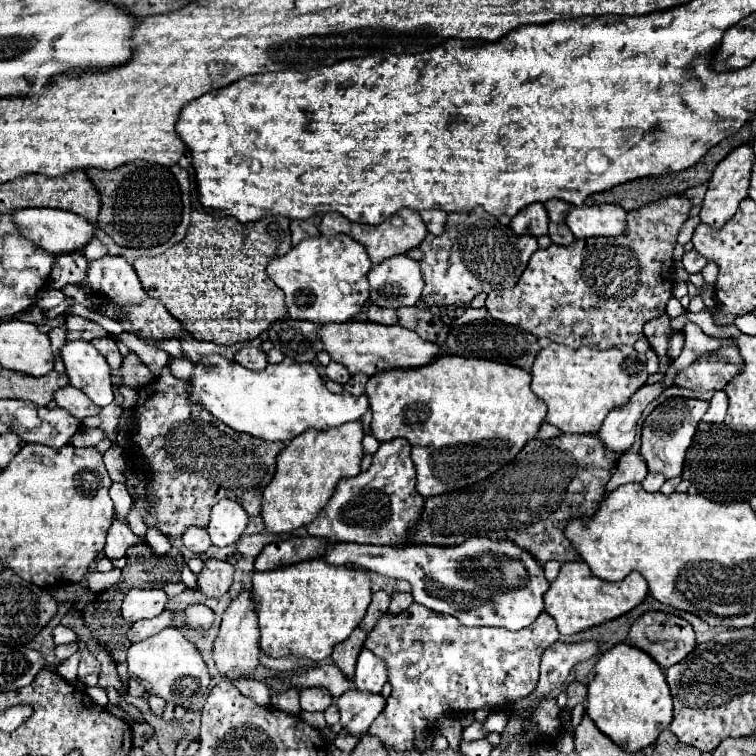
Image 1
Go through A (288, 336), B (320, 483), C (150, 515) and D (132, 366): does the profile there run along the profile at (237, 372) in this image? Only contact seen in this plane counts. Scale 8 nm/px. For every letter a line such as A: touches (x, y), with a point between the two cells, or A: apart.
A: touches (299, 360)
B: touches (322, 431)
C: touches (227, 424)
D: apart

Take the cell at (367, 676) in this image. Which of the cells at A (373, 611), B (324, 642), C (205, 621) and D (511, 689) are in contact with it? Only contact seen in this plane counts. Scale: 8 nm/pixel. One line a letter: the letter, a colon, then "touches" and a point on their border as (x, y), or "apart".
A: apart
B: apart
C: apart
D: touches (379, 658)

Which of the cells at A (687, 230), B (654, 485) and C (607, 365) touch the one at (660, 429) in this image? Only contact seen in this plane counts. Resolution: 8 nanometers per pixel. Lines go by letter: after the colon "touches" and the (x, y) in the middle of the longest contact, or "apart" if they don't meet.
A: apart
B: touches (658, 473)
C: apart

